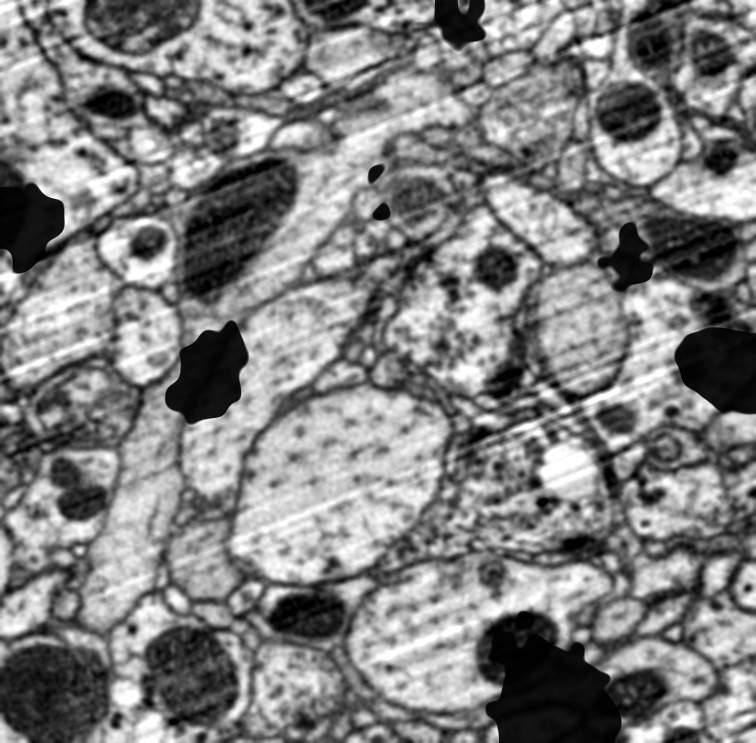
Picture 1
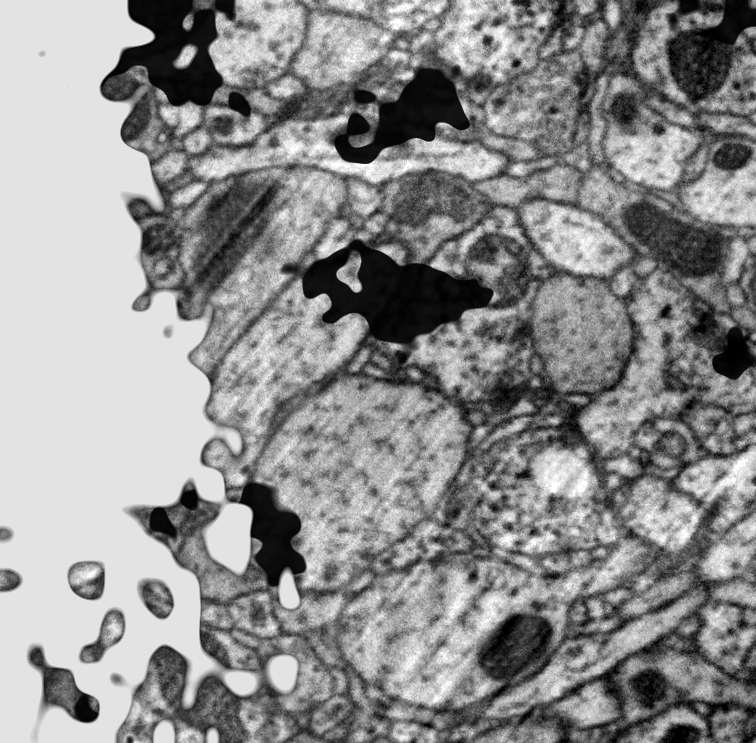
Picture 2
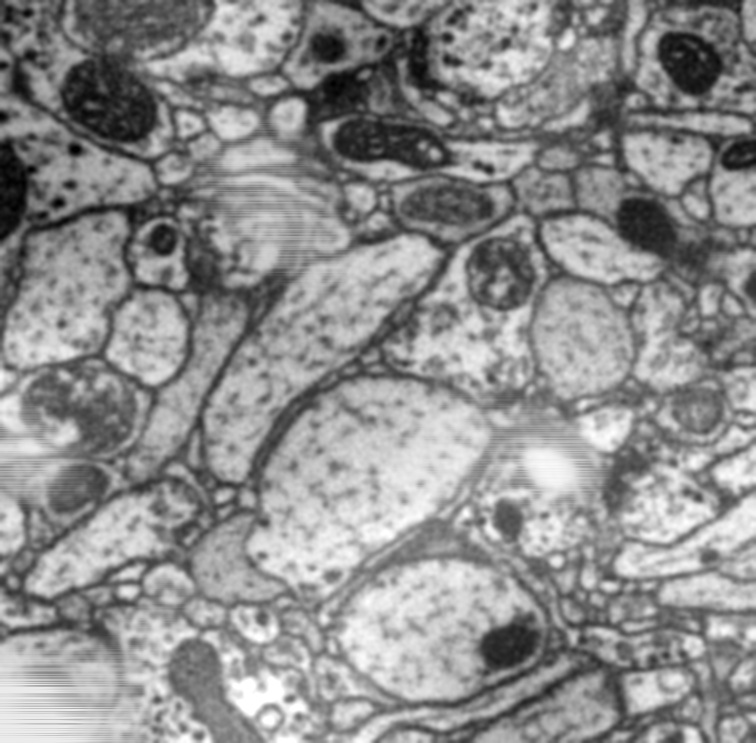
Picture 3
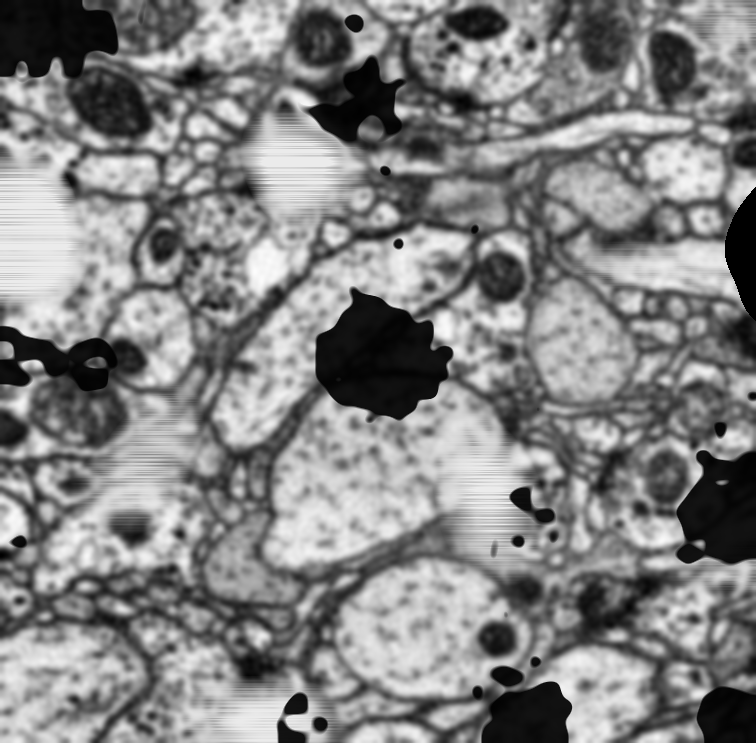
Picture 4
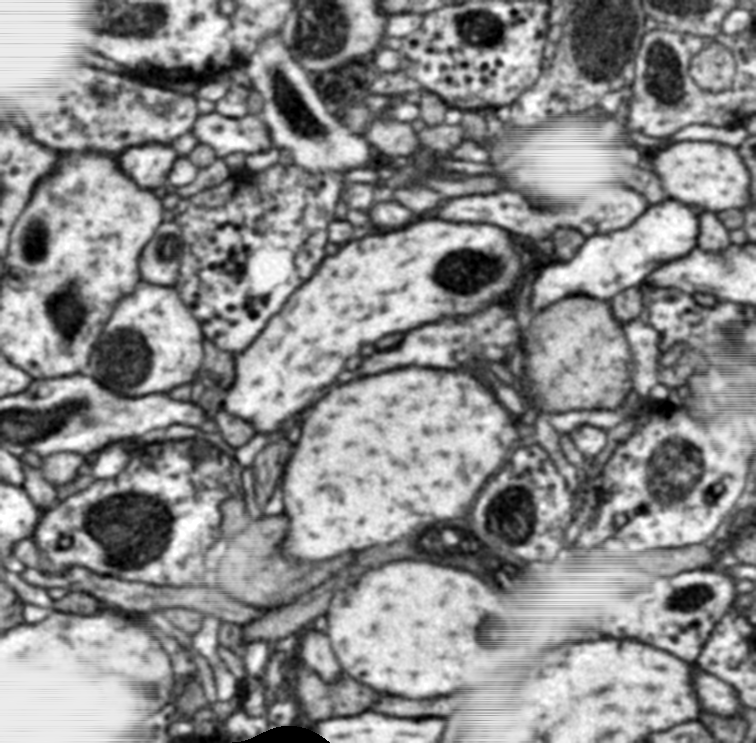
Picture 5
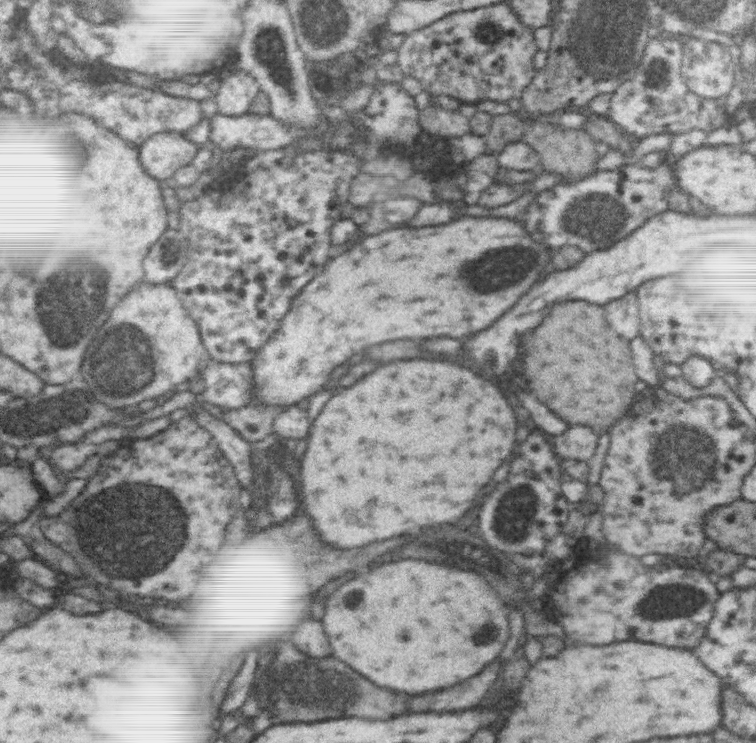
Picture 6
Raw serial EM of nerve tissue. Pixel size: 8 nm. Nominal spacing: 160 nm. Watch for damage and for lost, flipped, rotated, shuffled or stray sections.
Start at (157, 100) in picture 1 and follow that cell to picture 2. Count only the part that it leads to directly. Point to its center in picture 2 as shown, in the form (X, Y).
(182, 116)

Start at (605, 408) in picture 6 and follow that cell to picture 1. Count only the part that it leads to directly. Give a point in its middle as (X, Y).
(579, 326)

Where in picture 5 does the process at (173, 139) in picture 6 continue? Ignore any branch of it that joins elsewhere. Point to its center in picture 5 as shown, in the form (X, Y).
(148, 166)

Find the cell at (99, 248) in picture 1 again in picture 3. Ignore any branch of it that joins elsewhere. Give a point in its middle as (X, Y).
(157, 253)

